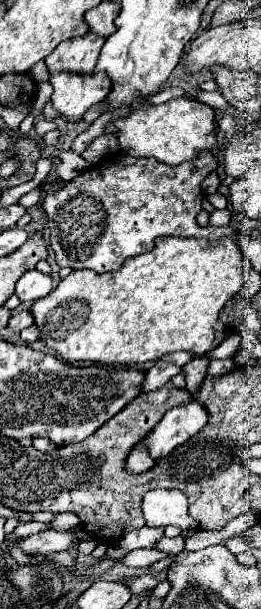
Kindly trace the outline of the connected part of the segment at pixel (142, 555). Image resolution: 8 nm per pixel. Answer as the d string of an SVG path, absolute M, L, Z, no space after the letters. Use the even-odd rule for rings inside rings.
M135 550L127 556L123 556L119 562L125 566L131 566L131 568L141 568L141 566L149 566L149 564L153 564L165 556L167 554L161 550Z

